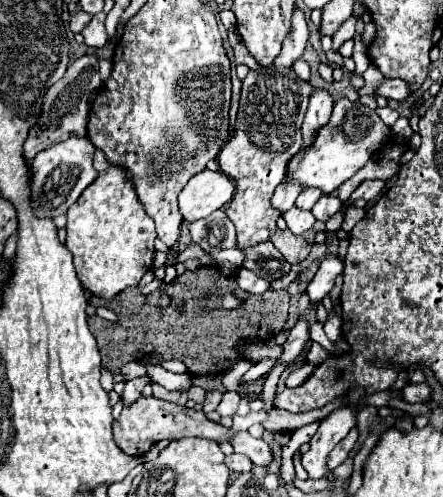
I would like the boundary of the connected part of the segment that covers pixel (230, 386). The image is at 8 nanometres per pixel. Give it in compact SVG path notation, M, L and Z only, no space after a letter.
M241 359L223 375L225 391L236 391L240 388L240 379L251 368L253 363L248 359Z

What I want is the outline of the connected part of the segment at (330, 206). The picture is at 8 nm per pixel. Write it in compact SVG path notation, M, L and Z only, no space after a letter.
M323 195L323 197L315 203L315 207L311 209L311 213L315 215L315 219L327 221L327 219L333 217L341 207L343 207L343 203L341 203L337 197L333 197L333 195Z

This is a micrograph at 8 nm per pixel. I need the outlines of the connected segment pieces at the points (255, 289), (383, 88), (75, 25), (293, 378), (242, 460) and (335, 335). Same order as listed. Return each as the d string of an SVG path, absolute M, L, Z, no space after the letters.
M243 267L237 271L237 285L247 293L257 293L257 295L265 293L271 287L269 281L265 281L263 277L259 277L253 271L243 269Z
M385 79L377 89L375 95L395 99L395 101L405 101L407 99L407 83L399 79Z
M77 11L77 13L71 17L69 27L71 27L71 31L73 31L73 33L81 33L81 31L83 31L83 27L85 27L85 25L87 25L91 19L93 19L93 15L91 15L91 13Z
M307 363L307 365L301 365L301 367L295 367L289 377L285 379L285 385L287 387L299 387L303 385L303 381L307 381L307 377L311 377L311 373L315 371L315 365Z
M239 453L227 455L227 457L225 457L225 465L227 465L231 471L235 471L235 473L251 471L251 459L245 457L245 455L239 455Z
M331 313L327 317L327 323L325 323L325 333L327 333L327 339L337 345L337 341L341 339L341 319L337 317L337 313Z

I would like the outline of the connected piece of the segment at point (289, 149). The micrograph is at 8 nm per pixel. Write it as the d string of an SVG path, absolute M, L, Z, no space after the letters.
M269 65L251 69L241 83L241 101L233 133L217 157L219 169L235 185L233 199L225 205L225 213L237 229L239 247L269 241L271 233L277 229L275 221L281 213L271 205L271 195L285 179L289 159L303 145L299 129L311 93L311 83L299 79L289 67L277 69L275 65Z

